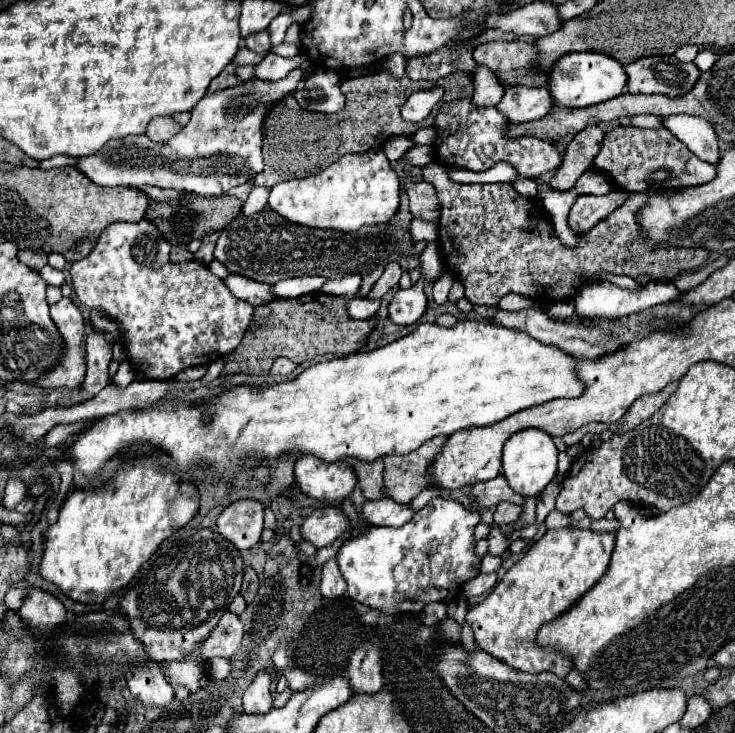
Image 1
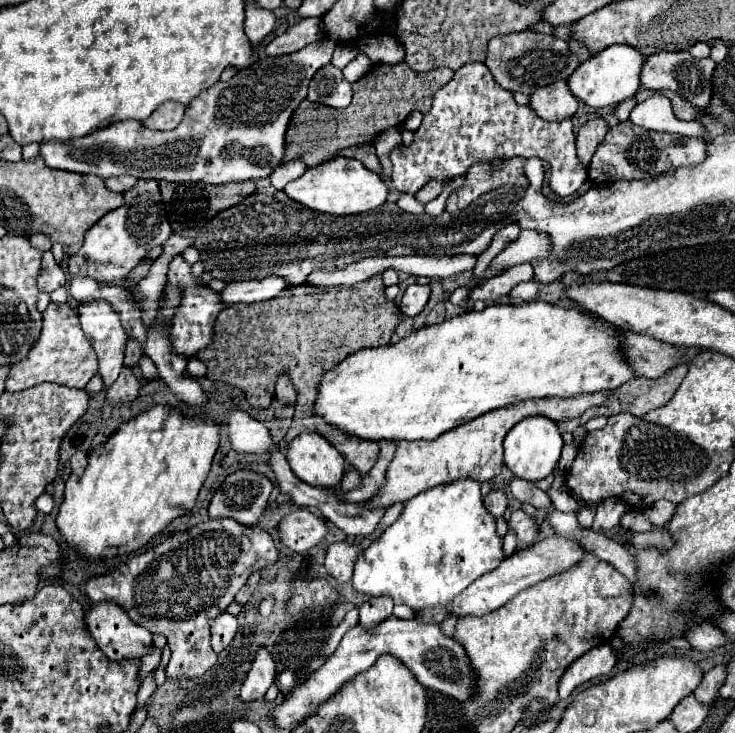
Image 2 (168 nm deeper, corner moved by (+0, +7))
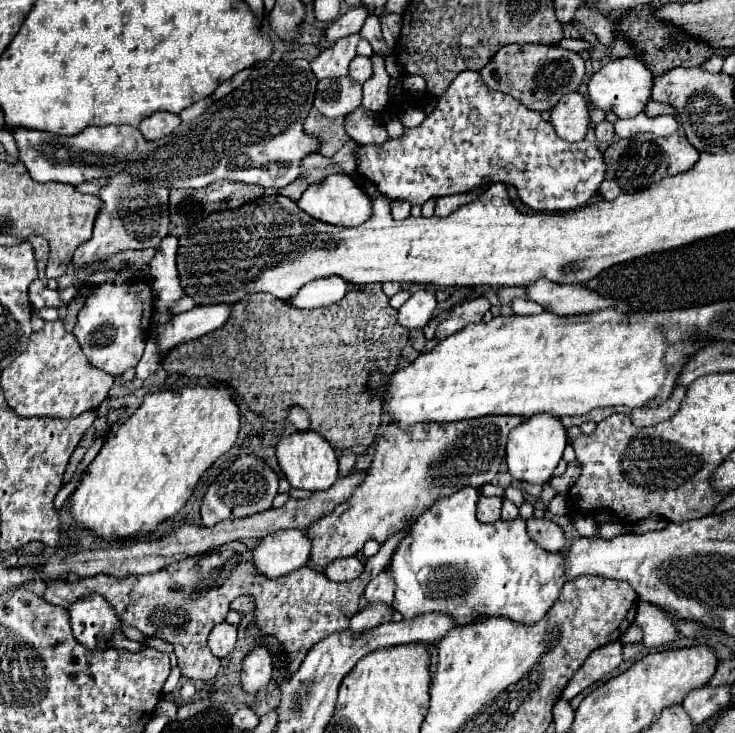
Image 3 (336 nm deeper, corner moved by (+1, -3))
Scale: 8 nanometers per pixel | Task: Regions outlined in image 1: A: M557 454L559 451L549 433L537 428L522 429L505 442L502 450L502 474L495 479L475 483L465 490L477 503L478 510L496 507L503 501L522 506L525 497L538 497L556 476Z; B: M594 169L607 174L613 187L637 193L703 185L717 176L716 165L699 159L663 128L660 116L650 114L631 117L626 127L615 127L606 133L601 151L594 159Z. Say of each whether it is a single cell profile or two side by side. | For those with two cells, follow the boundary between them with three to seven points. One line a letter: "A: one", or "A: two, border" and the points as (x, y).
A: two, border (502, 473), (506, 482), (524, 497)
B: two, border (629, 125), (637, 127), (662, 126)

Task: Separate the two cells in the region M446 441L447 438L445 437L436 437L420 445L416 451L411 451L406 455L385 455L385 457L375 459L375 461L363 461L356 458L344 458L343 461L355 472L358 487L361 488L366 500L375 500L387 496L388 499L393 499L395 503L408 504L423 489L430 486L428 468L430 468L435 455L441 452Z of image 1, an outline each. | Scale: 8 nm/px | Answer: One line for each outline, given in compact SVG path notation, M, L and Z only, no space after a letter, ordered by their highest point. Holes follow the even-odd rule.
M436 437L406 455L385 455L382 480L384 496L395 503L408 504L428 488L428 468L446 441L445 437Z
M344 458L343 461L355 472L358 487L361 488L361 492L366 500L383 498L383 458L375 459L375 461Z

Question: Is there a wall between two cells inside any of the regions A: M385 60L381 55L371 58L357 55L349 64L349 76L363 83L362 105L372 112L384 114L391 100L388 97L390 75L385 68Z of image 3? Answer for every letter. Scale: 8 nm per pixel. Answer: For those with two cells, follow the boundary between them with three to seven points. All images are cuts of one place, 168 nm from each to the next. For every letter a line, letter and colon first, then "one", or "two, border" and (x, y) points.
A: two, border (371, 58), (372, 75), (363, 83)

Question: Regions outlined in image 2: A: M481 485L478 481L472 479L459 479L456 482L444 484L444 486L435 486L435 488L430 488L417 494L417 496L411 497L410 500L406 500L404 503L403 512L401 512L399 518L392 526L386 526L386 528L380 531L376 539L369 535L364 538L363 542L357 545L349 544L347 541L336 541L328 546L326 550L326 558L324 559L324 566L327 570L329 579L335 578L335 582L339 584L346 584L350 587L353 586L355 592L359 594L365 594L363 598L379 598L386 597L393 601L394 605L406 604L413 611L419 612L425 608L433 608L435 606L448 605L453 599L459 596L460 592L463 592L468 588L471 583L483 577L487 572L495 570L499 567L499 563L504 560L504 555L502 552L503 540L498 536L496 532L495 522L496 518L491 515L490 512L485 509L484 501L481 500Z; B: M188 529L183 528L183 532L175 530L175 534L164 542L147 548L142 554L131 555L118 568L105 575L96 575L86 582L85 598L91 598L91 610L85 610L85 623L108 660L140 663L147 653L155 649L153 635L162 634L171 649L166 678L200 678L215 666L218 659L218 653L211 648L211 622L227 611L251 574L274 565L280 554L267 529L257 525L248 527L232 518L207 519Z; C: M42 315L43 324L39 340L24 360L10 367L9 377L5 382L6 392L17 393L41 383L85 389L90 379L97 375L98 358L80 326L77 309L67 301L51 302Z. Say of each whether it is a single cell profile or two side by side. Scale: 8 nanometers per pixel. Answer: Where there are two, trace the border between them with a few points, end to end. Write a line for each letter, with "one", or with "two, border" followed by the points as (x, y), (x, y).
A: two, border (374, 540), (356, 556), (349, 584)
B: two, border (91, 604), (100, 601), (114, 602), (133, 621), (139, 623), (153, 634)
C: one

